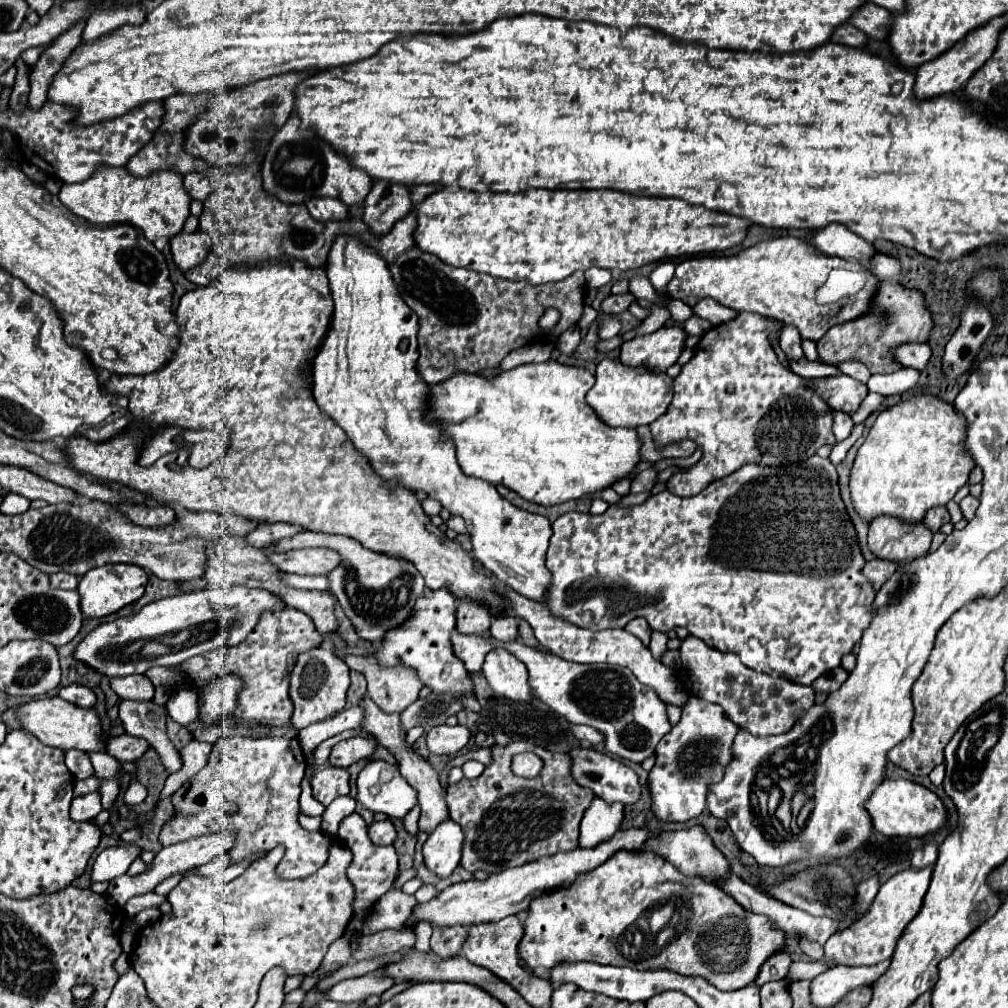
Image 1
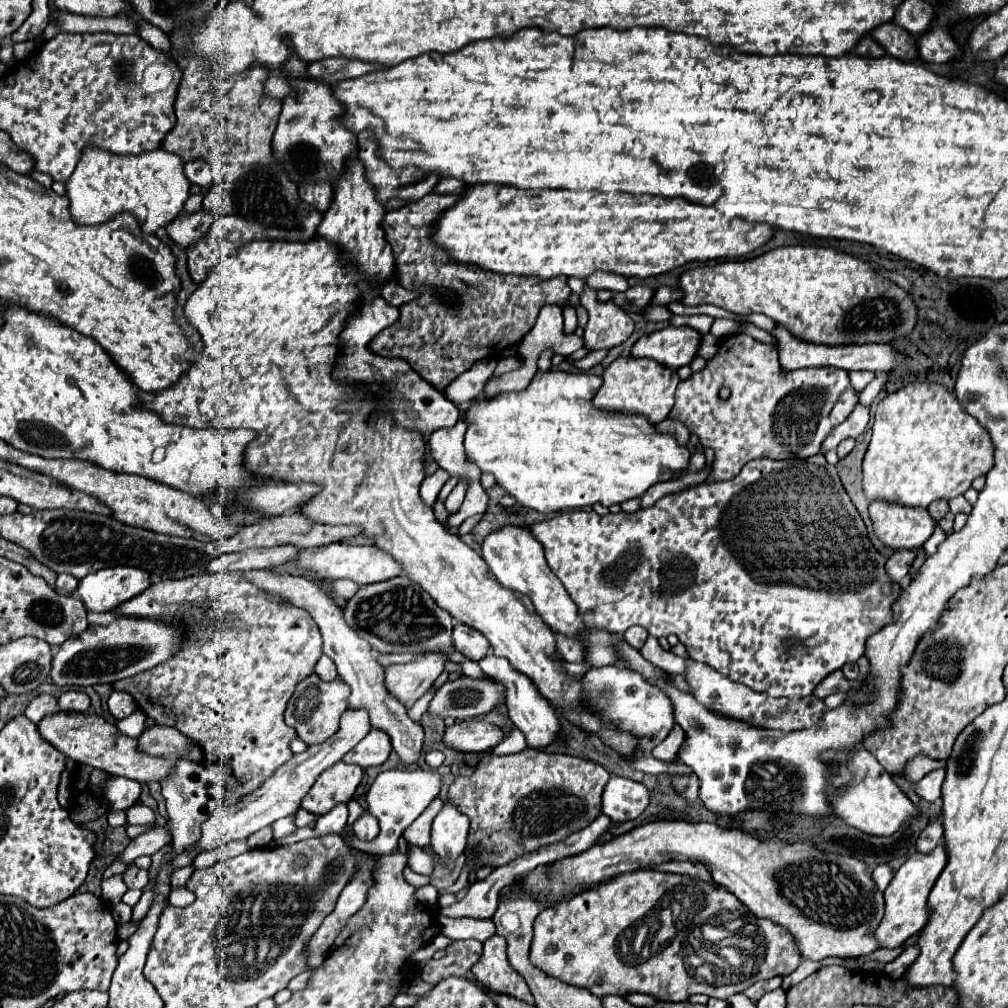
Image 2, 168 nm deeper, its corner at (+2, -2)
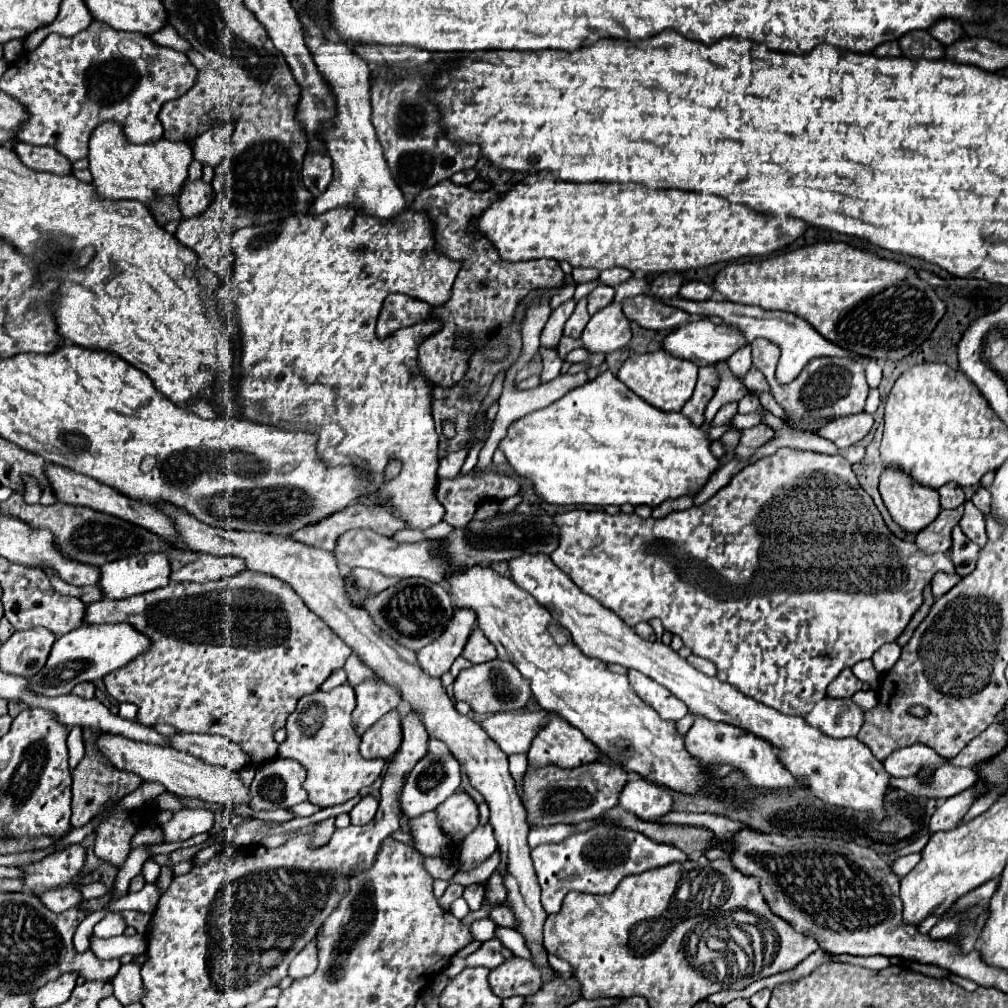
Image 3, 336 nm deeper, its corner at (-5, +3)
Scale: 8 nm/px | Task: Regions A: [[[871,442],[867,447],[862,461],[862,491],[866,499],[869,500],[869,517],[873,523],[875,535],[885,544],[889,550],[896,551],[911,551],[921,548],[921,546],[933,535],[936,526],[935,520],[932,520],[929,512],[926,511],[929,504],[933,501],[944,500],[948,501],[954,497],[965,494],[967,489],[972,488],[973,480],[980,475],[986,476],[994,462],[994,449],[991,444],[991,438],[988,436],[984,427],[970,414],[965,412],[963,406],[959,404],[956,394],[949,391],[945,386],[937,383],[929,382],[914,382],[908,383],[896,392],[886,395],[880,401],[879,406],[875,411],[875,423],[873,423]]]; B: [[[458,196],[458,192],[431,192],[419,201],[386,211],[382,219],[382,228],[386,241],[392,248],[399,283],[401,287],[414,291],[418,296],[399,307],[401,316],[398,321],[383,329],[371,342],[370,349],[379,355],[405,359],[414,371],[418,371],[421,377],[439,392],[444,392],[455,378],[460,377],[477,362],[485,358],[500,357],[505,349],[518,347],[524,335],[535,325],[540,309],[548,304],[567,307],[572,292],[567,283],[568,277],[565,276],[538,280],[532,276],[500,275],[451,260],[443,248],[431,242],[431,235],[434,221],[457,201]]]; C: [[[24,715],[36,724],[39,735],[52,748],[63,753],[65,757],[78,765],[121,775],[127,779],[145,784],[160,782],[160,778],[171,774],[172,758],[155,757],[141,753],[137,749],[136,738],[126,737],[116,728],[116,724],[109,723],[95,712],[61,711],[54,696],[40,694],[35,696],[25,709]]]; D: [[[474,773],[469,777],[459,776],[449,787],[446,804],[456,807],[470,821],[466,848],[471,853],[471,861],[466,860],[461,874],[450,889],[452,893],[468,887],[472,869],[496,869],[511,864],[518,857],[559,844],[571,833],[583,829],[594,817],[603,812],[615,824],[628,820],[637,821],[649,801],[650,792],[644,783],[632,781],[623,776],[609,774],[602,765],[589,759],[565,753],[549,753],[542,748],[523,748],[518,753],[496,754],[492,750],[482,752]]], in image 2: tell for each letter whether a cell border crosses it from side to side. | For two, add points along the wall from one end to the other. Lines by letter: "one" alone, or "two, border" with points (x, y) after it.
A: two, border (870, 502), (878, 499), (901, 504), (905, 507), (922, 507), (925, 509)
B: one
C: two, border (60, 711), (47, 713), (36, 724)
D: two, border (610, 774), (601, 793), (600, 807), (602, 811)

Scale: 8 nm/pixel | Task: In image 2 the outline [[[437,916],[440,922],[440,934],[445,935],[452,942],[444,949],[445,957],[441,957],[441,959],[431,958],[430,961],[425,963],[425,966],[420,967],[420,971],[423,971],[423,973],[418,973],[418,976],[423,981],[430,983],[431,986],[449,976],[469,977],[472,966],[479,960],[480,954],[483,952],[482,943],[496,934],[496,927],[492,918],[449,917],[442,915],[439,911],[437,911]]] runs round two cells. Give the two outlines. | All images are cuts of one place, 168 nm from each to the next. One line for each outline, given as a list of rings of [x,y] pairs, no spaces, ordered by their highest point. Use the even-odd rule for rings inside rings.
[[[439,911],[437,916],[440,922],[440,934],[451,940],[475,939],[482,944],[496,934],[492,918],[449,917]]]
[[[475,939],[452,940],[444,950],[445,957],[431,958],[425,966],[420,967],[423,973],[418,973],[418,976],[431,986],[449,976],[469,977],[472,966],[483,952],[483,946]]]

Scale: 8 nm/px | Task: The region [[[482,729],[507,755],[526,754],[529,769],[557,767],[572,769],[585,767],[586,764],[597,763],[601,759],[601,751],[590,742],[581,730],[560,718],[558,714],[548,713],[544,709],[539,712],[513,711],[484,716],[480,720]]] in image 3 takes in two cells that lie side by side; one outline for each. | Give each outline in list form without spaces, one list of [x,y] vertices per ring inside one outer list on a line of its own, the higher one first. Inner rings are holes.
[[[544,711],[497,713],[484,716],[482,729],[507,755],[526,754],[532,742],[550,722],[550,713]]]
[[[550,713],[550,722],[535,736],[532,742],[527,755],[527,767],[536,770],[544,767],[557,767],[560,769],[585,767],[586,764],[600,761],[601,755],[601,751],[582,734],[581,730],[574,728],[566,720],[560,718],[558,714]]]

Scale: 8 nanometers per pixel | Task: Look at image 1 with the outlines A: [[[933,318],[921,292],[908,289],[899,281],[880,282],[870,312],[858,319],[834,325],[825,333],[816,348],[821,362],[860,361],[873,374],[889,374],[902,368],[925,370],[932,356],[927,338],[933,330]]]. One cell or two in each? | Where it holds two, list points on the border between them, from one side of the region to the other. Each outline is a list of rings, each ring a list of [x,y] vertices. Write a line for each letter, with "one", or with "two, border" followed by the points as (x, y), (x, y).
A: two, border (926, 342), (902, 342), (891, 352), (891, 356), (902, 367)

